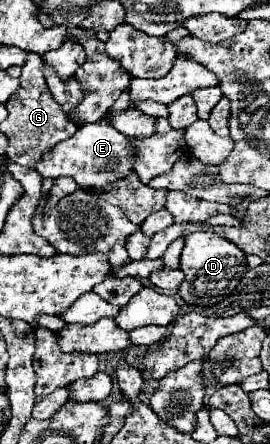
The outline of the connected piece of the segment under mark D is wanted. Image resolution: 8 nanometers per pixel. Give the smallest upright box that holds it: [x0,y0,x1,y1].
[179,231,247,305]

